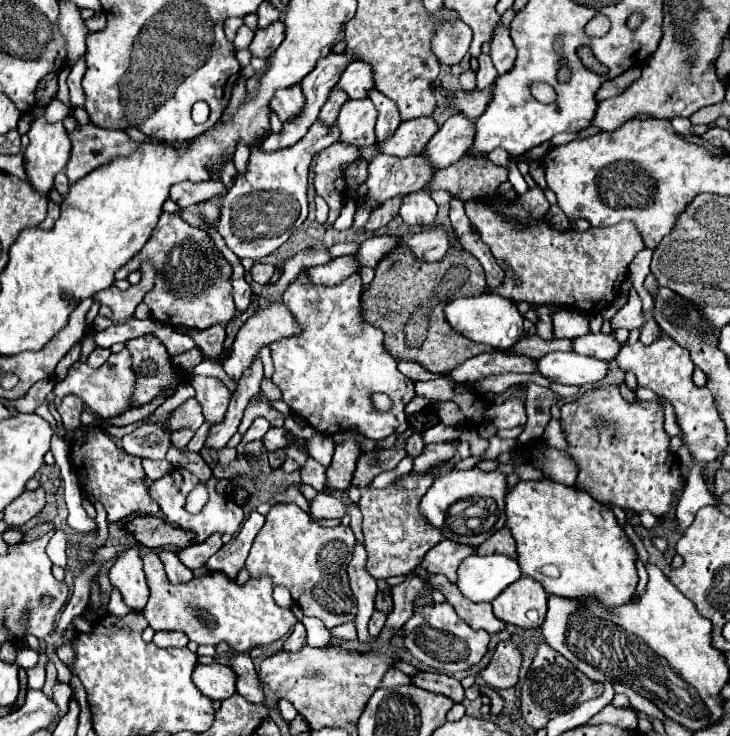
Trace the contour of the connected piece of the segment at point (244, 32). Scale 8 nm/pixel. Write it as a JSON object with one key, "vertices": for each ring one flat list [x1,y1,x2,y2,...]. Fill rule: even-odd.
{"vertices":[[243,24,243,26,237,30,237,36,235,36,235,42,233,42,233,46,235,46,237,50,243,50,243,48,247,48,247,46,251,44,251,40,253,40,253,34,255,34,255,32]]}

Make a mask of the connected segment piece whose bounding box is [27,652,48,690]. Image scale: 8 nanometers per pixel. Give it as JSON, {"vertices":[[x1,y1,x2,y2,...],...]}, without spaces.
{"vertices":[[43,652,40,653,39,663,37,666,27,670,28,686,41,690,42,689,42,678,46,675,46,664,48,662,47,655]]}

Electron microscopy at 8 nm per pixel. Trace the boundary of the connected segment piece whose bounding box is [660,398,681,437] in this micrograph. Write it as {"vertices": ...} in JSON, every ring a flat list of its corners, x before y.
{"vertices":[[660,398,660,401,662,402,664,406,664,416,665,416,665,422,664,422,664,428,669,437,674,436,680,436,681,429,676,421,676,416,673,410,672,405,665,400,664,398]]}

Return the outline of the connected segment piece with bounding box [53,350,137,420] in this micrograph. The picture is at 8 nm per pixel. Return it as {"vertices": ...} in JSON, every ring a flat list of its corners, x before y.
{"vertices":[[121,350,117,354,111,354,109,360,99,366,99,368,91,368,85,360,77,360,71,368,65,380,55,384,55,396,63,398,67,394,75,394,83,400,83,404,87,404,91,408,91,412,95,416,99,416,101,420,111,420,115,416,125,414,127,410,133,408,133,394,135,394,135,382,137,376,131,368,131,356,127,350]]}

